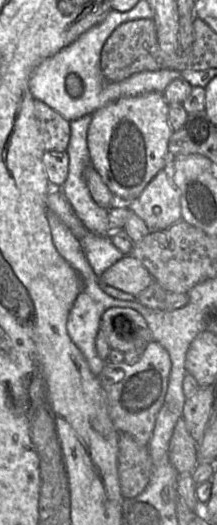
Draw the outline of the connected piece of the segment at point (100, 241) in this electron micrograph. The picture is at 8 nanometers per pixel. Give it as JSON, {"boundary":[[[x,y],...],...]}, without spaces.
{"boundary":[[[87,230],[79,241],[97,278],[124,255],[109,236],[97,235]]]}

